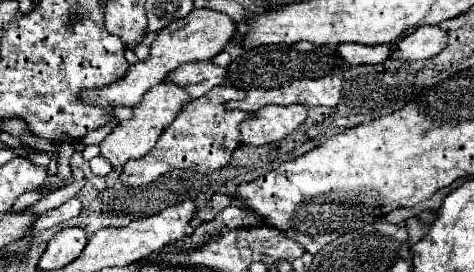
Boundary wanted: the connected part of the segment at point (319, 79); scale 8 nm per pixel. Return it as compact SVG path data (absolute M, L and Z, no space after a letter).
M299 41L293 45L261 45L249 49L227 67L226 85L247 91L247 97L243 101L231 101L231 107L241 111L259 111L267 105L287 107L291 103L335 107L341 97L343 65L335 45L311 45Z

